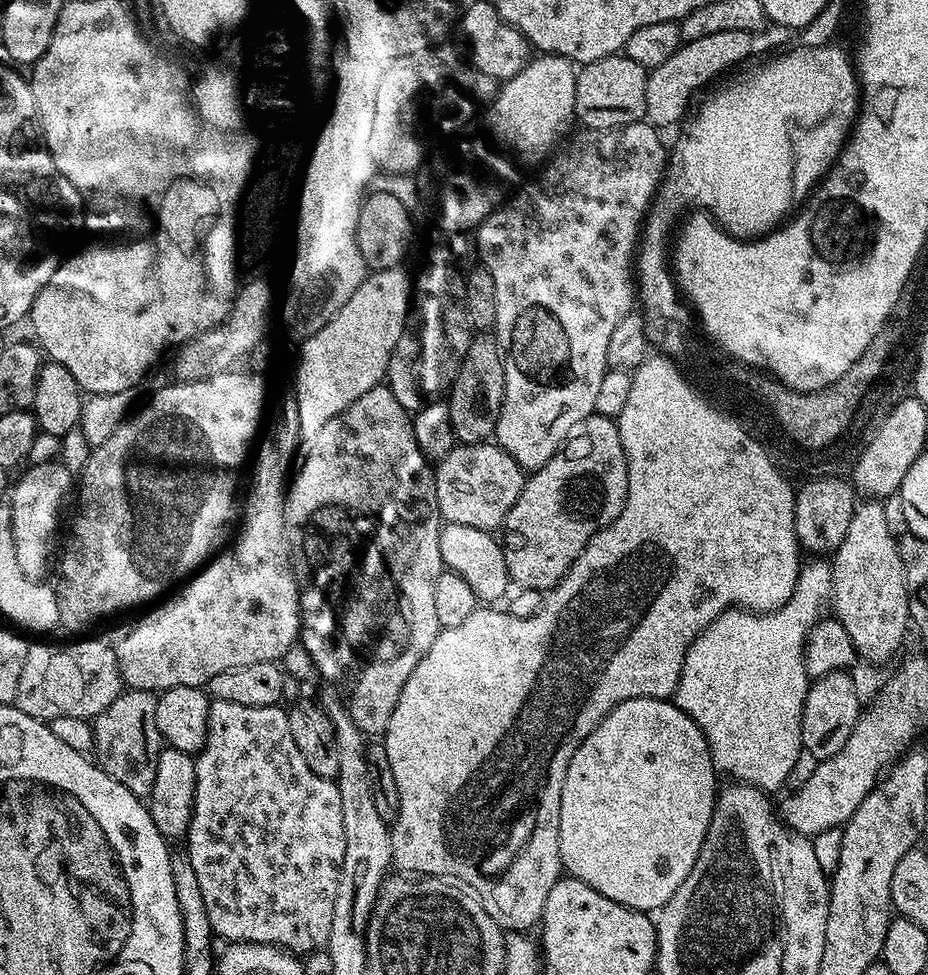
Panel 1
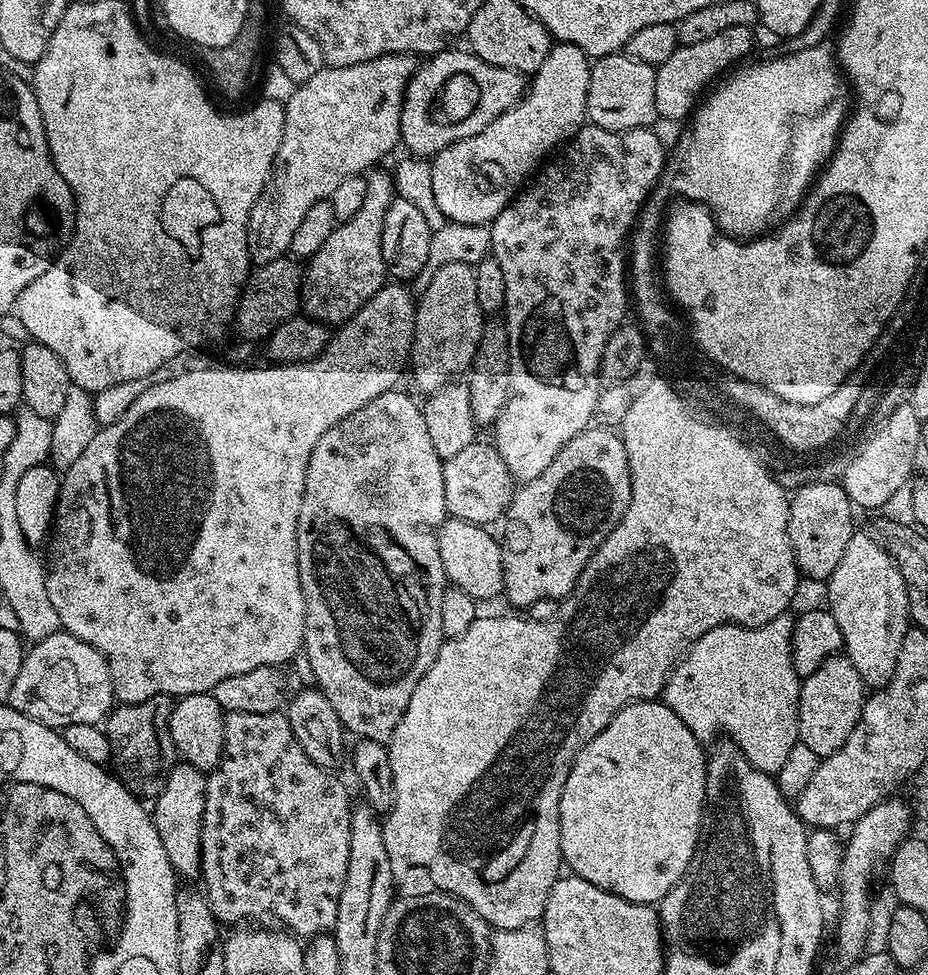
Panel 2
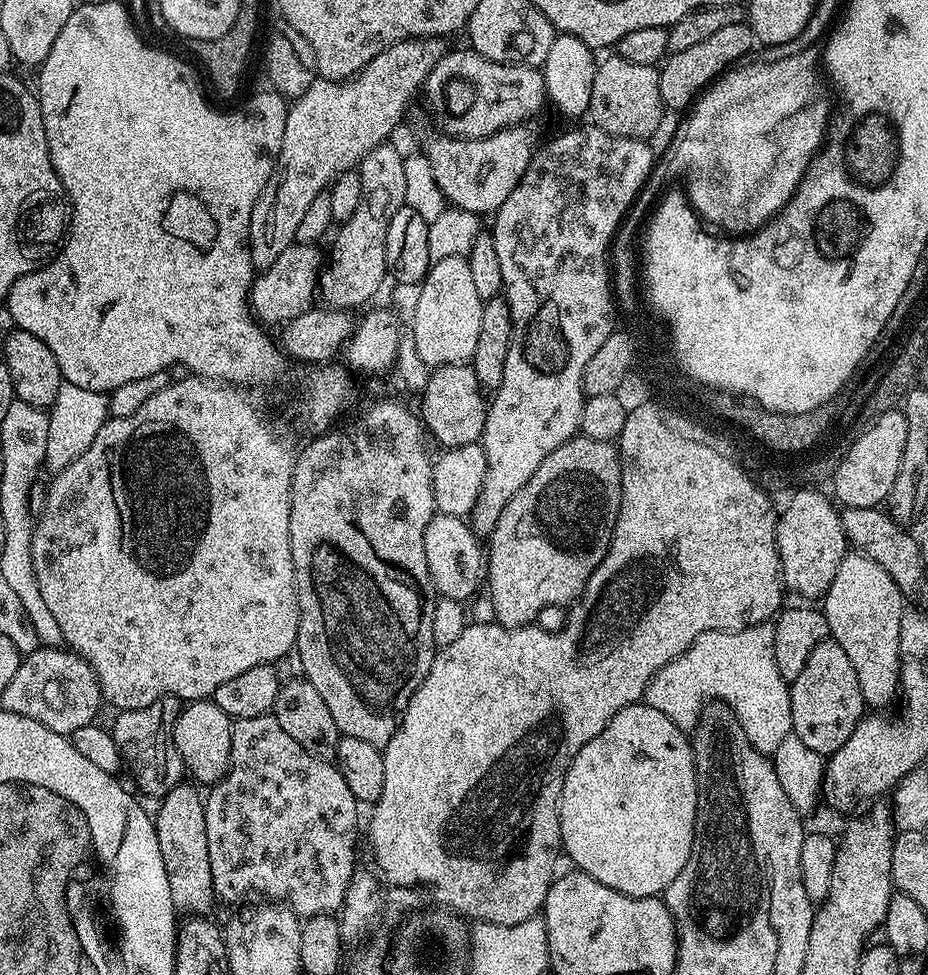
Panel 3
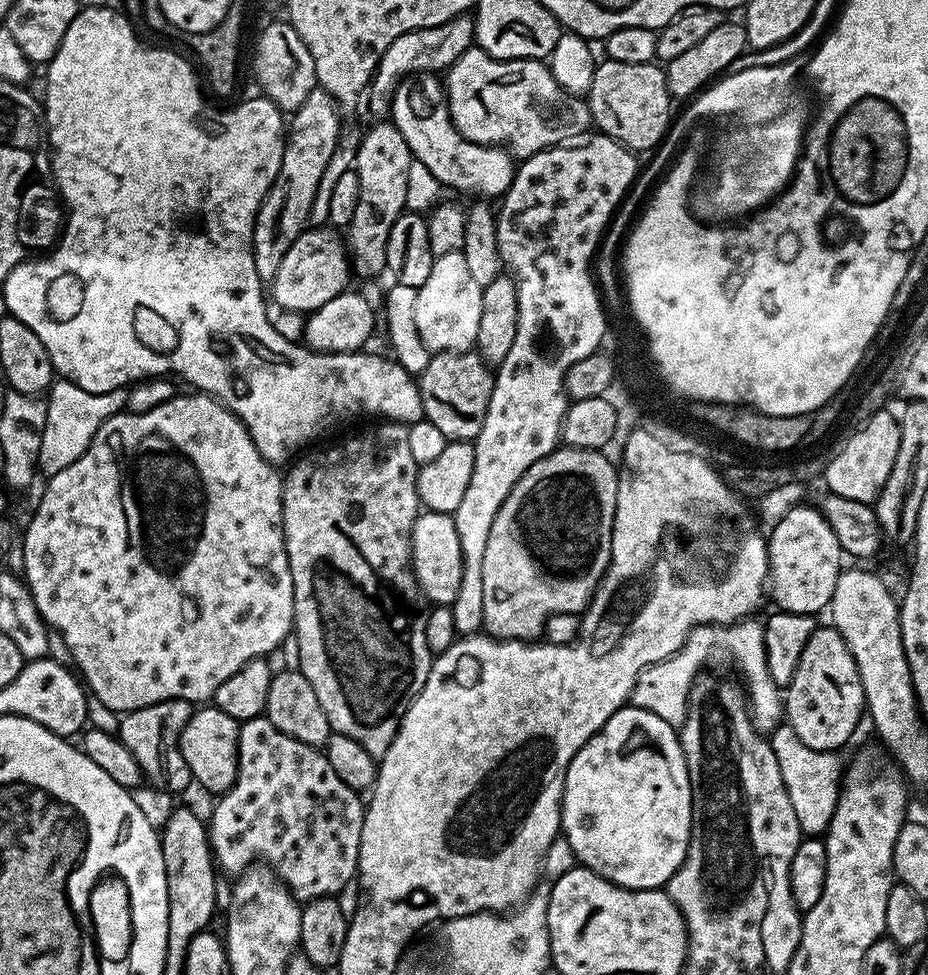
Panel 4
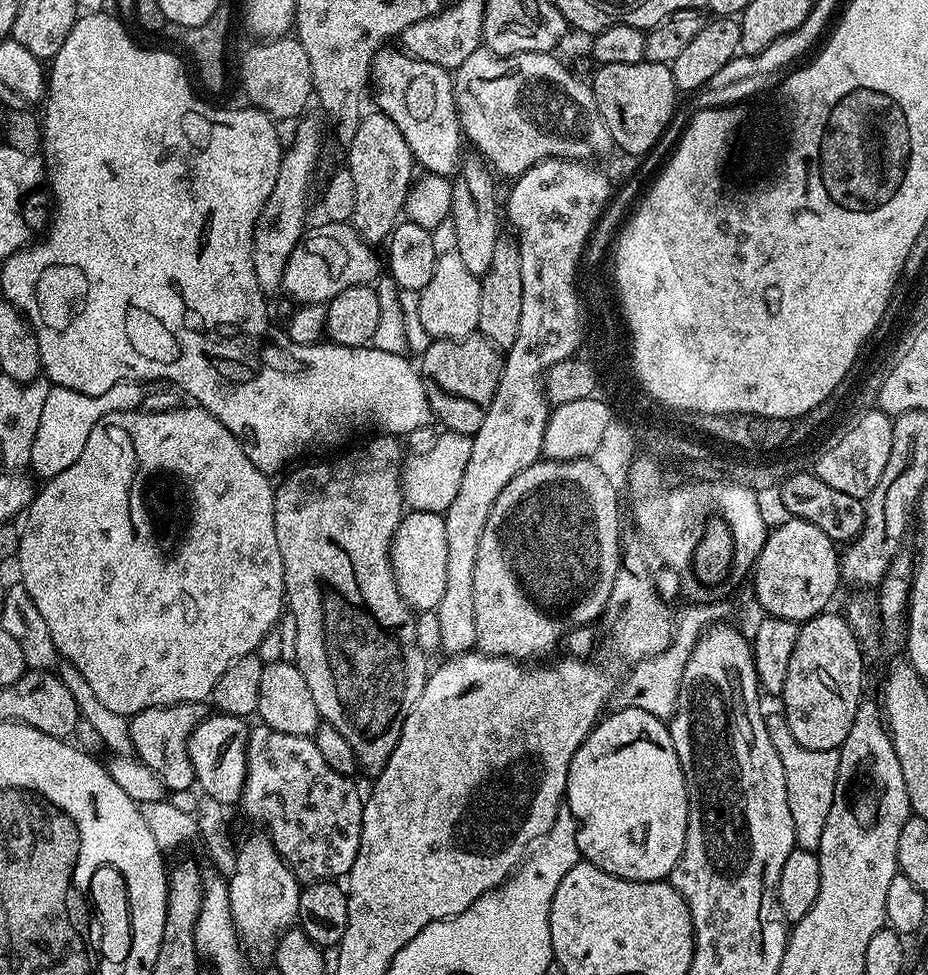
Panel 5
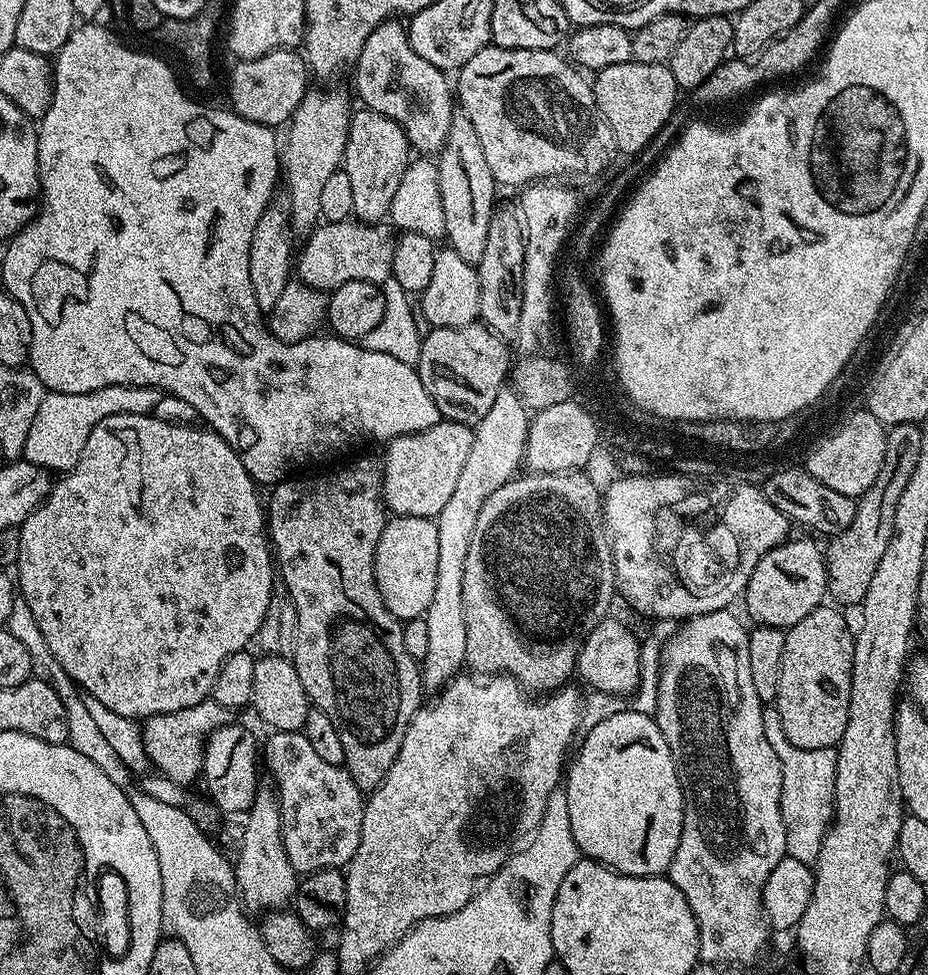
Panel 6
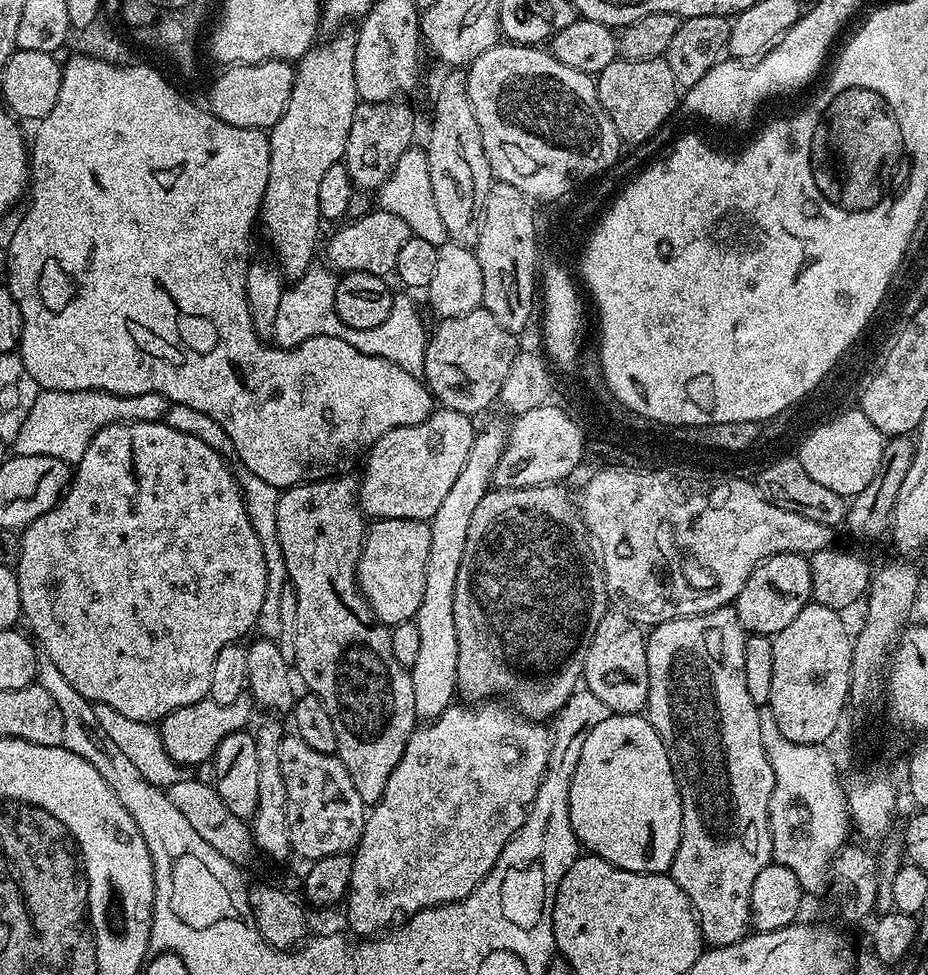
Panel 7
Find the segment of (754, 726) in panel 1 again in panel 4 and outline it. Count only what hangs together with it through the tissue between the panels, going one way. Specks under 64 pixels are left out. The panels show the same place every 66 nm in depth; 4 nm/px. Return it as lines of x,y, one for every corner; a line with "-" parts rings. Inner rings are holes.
745,618
727,626
715,622
698,625
688,635
684,645
664,660
662,667
649,666
638,674
638,682
634,682
632,691
631,707
650,710
650,714
658,714
662,722
670,722
672,728
679,730
686,722
692,684
715,656
729,656
736,663
757,732
773,732
785,719
784,698
781,688
776,685
774,678
770,678
770,670
766,666
764,626
756,618

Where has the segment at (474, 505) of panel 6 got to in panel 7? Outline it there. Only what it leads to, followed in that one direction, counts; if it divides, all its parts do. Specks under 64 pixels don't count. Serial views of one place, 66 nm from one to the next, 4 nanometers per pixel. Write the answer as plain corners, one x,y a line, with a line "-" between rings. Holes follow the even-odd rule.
488,428
477,431
474,446
470,446
470,458
462,466
462,474
450,486
446,498
428,524
430,530
430,558
426,558
426,590
422,590
422,602
415,614
418,626
418,658
414,658
412,685
414,686
414,710
417,721
437,720
457,699
456,674
458,668
458,634
454,634
454,582
458,578
458,565
466,551
466,533
470,530
470,517
490,490
492,475
504,453
503,431

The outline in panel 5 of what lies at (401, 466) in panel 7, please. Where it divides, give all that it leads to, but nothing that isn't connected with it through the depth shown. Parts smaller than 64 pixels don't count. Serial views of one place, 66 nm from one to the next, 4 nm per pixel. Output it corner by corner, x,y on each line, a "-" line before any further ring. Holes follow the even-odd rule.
447,430
441,433
425,452
420,452
417,456
409,455
400,474
400,489
404,492
405,505
417,512
447,512
450,502
454,502
458,494
466,462
470,462
472,436

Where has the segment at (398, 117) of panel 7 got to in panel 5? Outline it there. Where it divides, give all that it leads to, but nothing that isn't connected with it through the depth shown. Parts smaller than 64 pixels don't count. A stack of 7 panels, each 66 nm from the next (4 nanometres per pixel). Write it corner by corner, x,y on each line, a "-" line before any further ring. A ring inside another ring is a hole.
372,110
369,116
367,113
361,119
358,134
354,134
354,142
346,145
346,152
346,167
354,177
356,198
350,223
361,240
373,246
383,245
396,229
408,190
414,183
412,151
410,146
406,146
406,138
402,138
402,130
398,130
398,126
378,110

